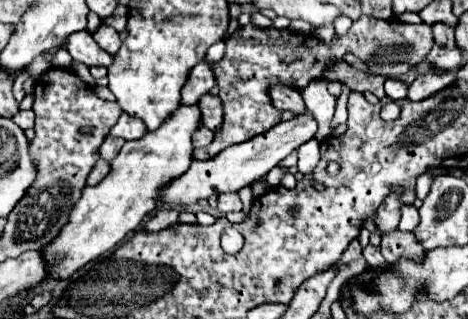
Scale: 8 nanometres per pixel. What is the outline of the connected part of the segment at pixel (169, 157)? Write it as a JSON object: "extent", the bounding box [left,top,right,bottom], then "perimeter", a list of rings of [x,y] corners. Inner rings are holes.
{"extent":[46,103,202,279],"perimeter":[[[196,103],[180,105],[156,131],[146,133],[142,139],[124,143],[112,161],[110,173],[96,187],[84,187],[68,225],[60,231],[60,237],[46,247],[50,277],[68,279],[88,261],[94,261],[98,255],[116,247],[142,223],[144,215],[156,209],[158,189],[182,175],[192,163],[192,135],[202,125],[200,117],[202,113]]]}

